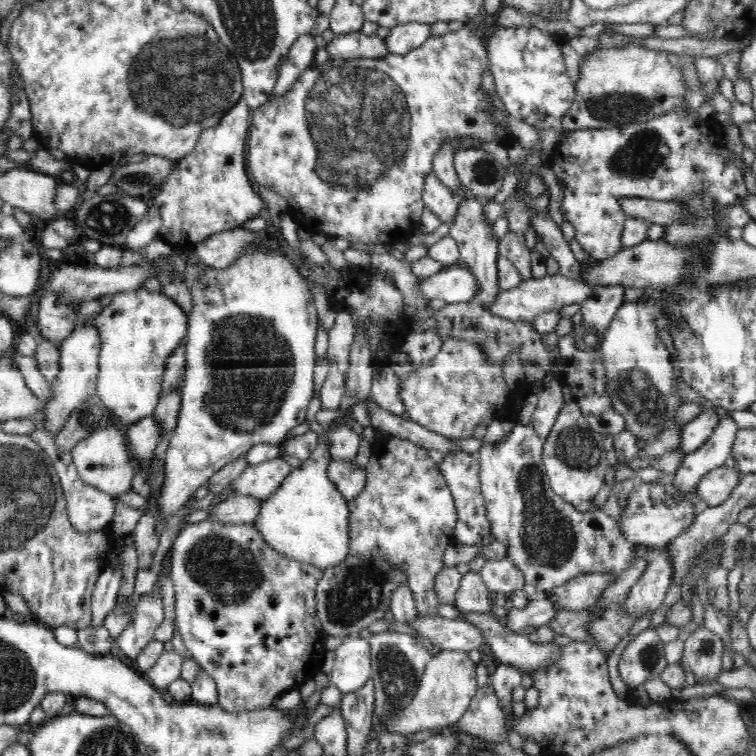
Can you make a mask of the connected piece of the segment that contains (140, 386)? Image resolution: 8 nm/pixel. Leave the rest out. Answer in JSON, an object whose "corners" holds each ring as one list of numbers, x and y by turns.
{"corners":[[144,288,136,292,112,294,103,303,102,310,94,316,100,335,99,374,95,395,118,419,117,424,130,427,140,419,151,416,161,398,162,384,168,357,185,340,188,317,178,302,161,292,150,292]]}

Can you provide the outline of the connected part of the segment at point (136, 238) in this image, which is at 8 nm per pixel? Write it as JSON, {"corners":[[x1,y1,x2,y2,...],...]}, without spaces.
{"corners":[[152,205,148,212,137,220,135,226,128,230,125,243,121,247,124,250,145,248,152,240,160,238,160,228,162,225,159,210,155,205]]}

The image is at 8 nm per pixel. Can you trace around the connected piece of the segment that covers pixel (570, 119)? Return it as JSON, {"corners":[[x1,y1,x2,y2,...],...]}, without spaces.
{"corners":[[629,45,624,47,612,47,596,49,583,57,579,64,579,78,575,82,576,96,570,110,562,117,560,126,566,130,575,131,593,128,614,128,630,123,643,123,662,116,667,112,674,112,686,101,686,82,682,77,680,68,683,65,694,65,694,57,690,54,674,54,664,51,655,51]]}

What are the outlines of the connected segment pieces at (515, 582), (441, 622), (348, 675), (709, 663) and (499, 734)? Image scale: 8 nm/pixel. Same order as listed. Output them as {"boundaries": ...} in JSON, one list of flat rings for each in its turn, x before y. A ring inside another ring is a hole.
{"boundaries":[[[505,556,501,560,486,560,479,572,490,591,505,591,509,596,515,590,523,590,525,578,522,571]],[[417,616,410,622,420,636,427,638,433,645,439,645,443,650,460,651,469,653,479,650,486,644,486,639,478,627,462,620,462,618,450,619,440,616]],[[346,637,332,645,336,651,330,682,341,692,349,693,371,680,371,647,368,639]],[[699,626,684,643,684,655,680,661,690,668,695,680,704,682,718,678,718,674,723,670,722,656,725,646,720,636]],[[492,684,479,688,464,716,450,726,458,732,493,743,507,740,507,720]]]}

